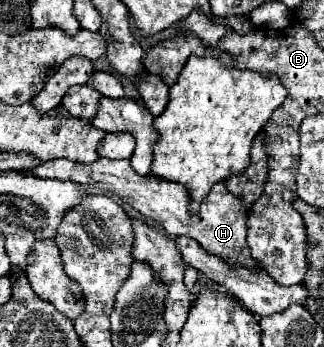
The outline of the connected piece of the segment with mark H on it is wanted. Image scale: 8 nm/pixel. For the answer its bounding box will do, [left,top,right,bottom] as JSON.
[30,158,258,268]

